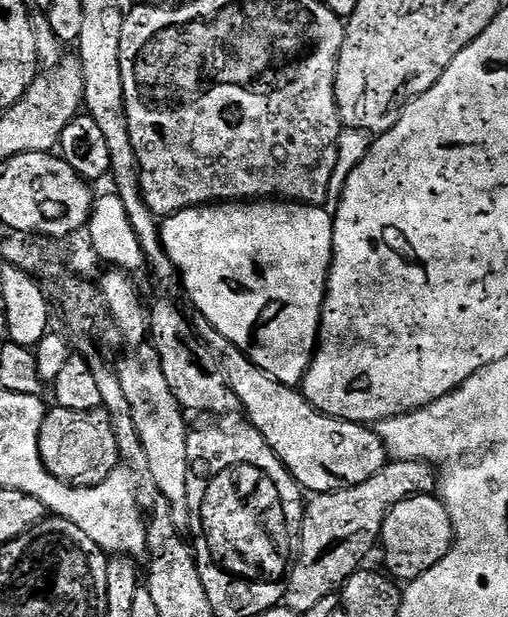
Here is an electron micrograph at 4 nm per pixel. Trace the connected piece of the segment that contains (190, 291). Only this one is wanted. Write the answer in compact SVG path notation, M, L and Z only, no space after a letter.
M235 200L229 204L207 204L193 206L175 214L163 217L160 222L162 231L162 247L172 264L178 270L181 289L186 289L188 297L194 301L194 306L214 325L218 334L223 334L231 343L233 349L244 353L268 376L280 380L280 384L297 387L305 378L314 352L318 349L318 330L322 326L322 305L326 299L326 282L330 279L330 265L334 259L334 220L331 211L322 206L305 206L303 202L289 200Z

